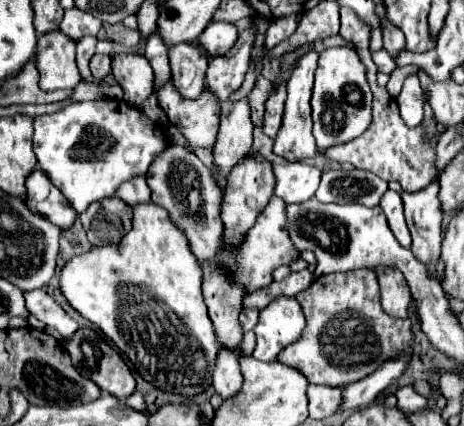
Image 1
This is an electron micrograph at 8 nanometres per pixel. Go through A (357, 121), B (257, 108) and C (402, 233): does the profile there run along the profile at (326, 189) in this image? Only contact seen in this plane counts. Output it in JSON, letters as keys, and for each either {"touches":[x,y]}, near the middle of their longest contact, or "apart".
{"A":"apart","B":"apart","C":{"touches":[382,196]}}

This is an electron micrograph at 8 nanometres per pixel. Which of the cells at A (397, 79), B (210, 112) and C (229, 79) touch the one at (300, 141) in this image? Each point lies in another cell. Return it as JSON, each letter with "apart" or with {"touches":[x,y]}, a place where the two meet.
{"A":"apart","B":"apart","C":"apart"}

